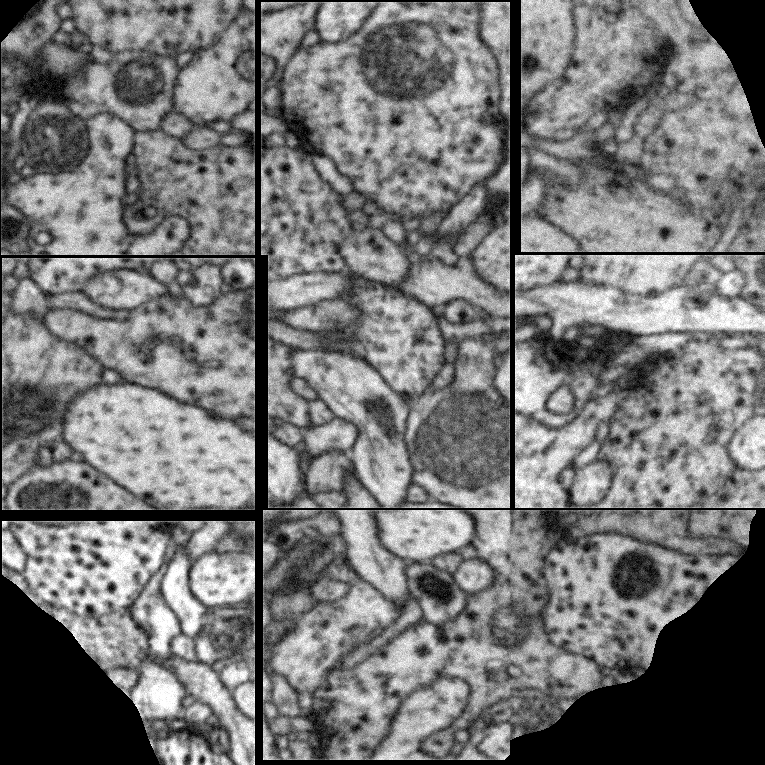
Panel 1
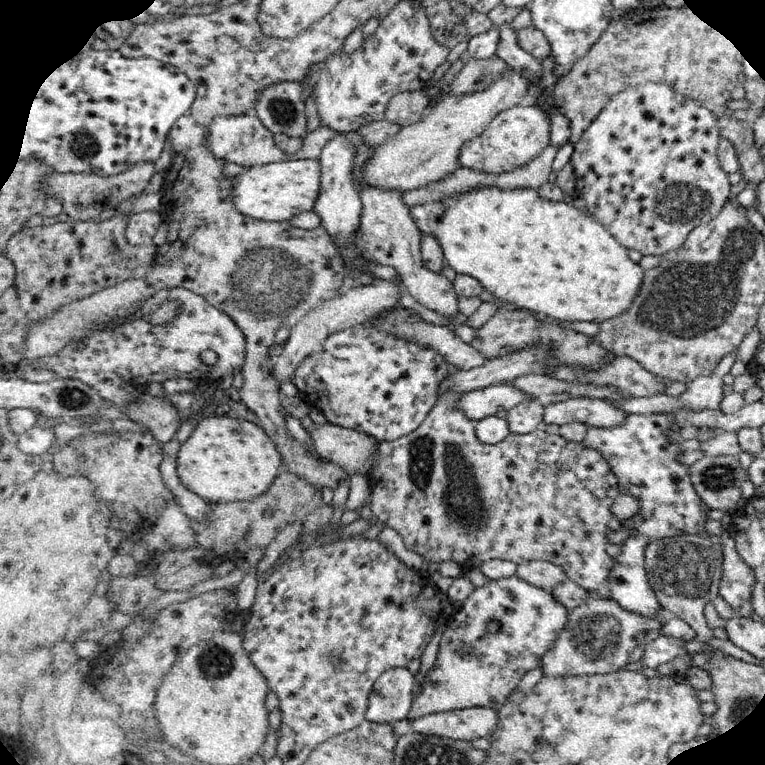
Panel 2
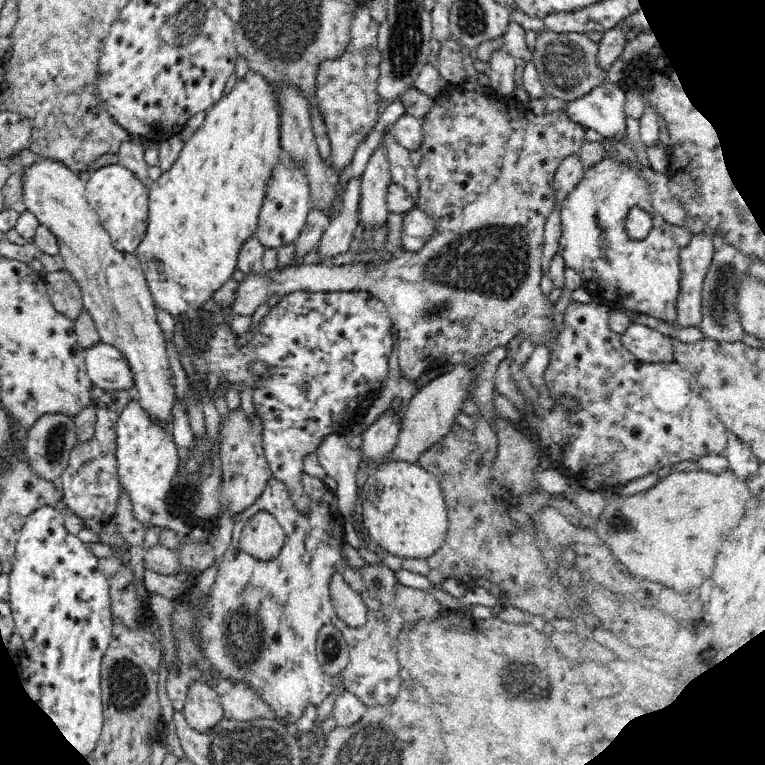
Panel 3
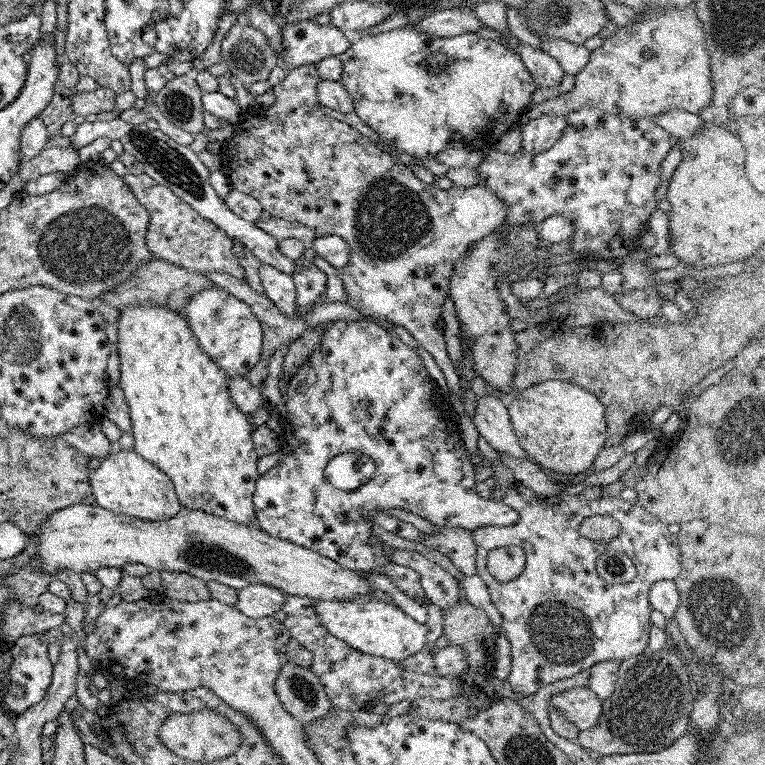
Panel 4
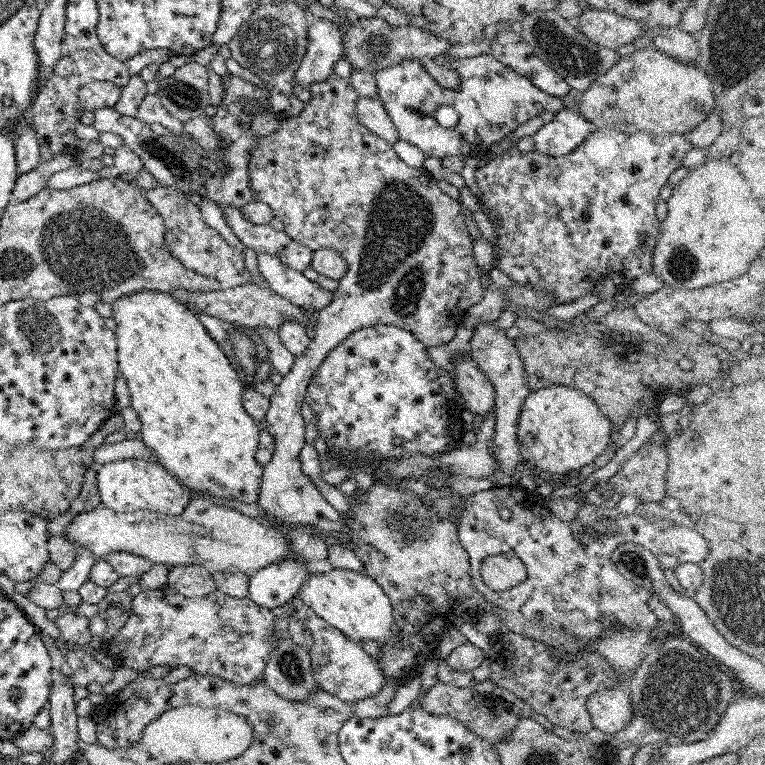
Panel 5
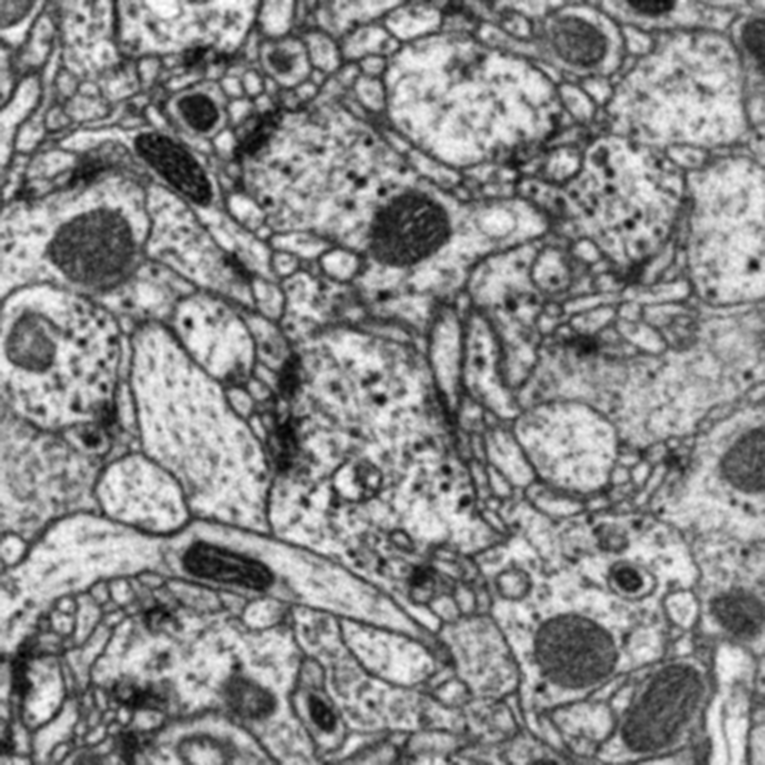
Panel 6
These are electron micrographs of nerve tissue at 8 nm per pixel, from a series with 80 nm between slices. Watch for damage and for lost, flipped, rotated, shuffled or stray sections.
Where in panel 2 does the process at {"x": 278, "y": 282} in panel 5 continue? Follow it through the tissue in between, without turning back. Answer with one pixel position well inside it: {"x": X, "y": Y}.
{"x": 485, "y": 402}

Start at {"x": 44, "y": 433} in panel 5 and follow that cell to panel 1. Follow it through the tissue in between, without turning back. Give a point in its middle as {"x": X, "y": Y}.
{"x": 91, "y": 549}

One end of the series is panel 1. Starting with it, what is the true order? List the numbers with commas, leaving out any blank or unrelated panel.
1, 2, 5, 3, 4, 6

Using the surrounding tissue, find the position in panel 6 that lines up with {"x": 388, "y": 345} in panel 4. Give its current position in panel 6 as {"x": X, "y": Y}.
{"x": 389, "y": 358}

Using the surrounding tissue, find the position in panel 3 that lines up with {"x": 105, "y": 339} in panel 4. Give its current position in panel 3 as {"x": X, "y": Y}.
{"x": 219, "y": 92}

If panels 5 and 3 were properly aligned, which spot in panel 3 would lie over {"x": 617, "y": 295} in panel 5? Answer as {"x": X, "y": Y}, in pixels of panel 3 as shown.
{"x": 548, "y": 489}

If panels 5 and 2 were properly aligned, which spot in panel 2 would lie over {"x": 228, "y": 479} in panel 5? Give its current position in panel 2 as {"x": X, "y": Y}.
{"x": 446, "y": 213}

